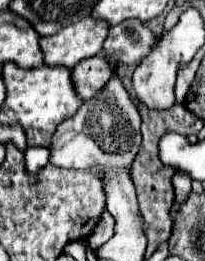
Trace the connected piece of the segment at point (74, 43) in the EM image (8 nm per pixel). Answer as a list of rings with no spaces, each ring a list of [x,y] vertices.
[[[85,18],[73,26],[65,26],[59,34],[43,36],[39,40],[43,64],[73,68],[77,62],[91,58],[103,50],[107,38],[107,24]]]

